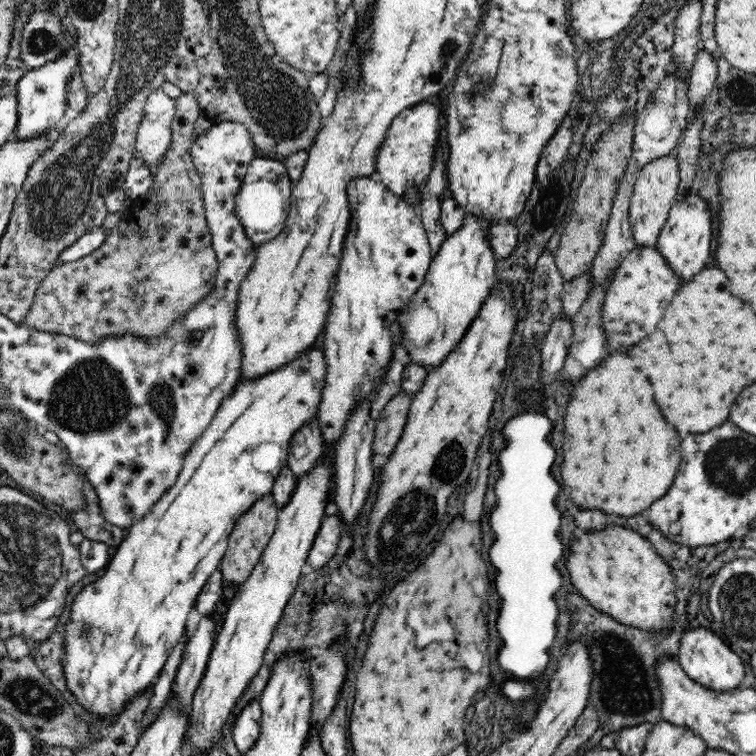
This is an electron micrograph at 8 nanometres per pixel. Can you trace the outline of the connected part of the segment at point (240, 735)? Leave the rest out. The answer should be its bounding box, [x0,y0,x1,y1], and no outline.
[232,698,262,754]

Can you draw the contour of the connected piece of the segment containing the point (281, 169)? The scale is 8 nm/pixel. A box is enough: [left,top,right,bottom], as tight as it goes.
[235,157,293,246]

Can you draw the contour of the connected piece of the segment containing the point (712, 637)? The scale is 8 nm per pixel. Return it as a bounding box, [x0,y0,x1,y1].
[676,628,744,692]

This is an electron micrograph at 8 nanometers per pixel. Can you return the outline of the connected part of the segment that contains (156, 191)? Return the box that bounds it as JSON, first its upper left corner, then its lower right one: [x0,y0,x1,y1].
[21,92,218,345]

